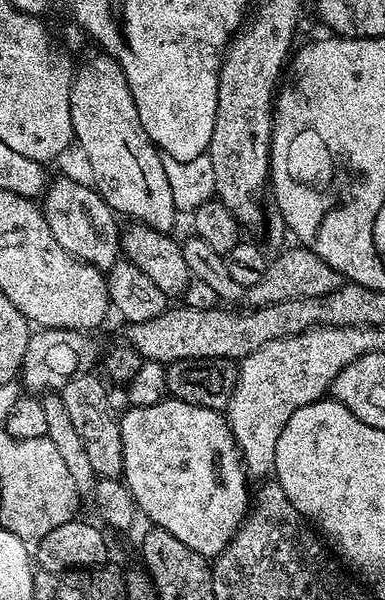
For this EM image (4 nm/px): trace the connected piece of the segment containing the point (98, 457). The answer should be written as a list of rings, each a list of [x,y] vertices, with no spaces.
[[[88,372],[74,376],[62,386],[60,395],[68,410],[71,422],[83,441],[96,476],[120,478],[124,472],[120,420],[116,411],[114,413],[111,407],[105,387],[106,382],[100,376],[97,378],[94,375],[92,372]]]

